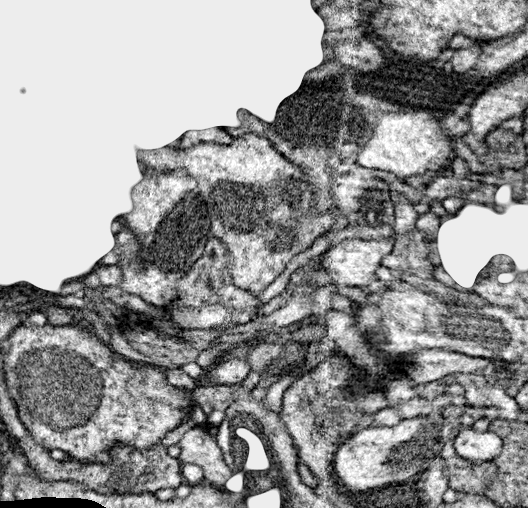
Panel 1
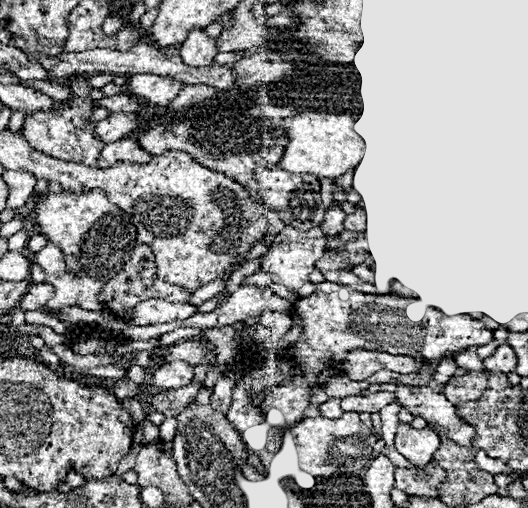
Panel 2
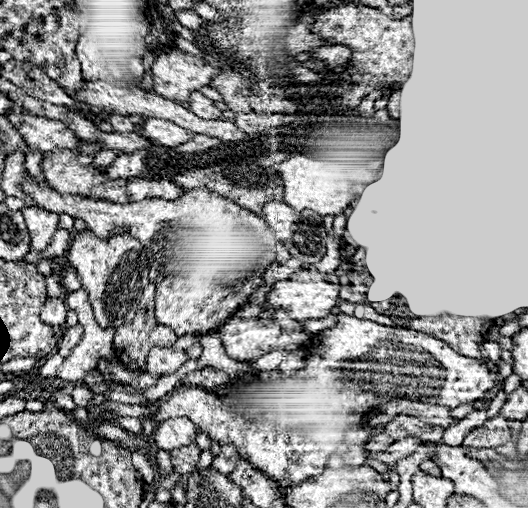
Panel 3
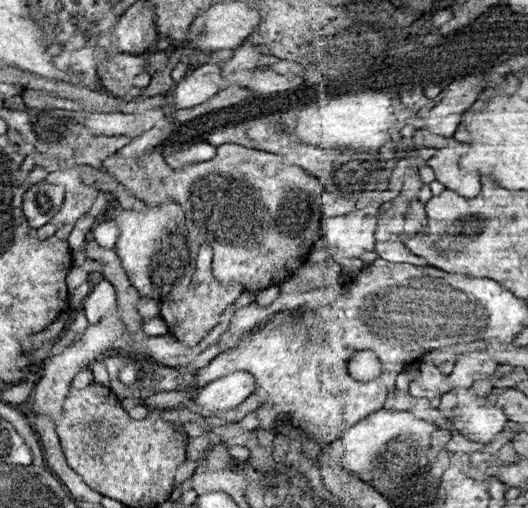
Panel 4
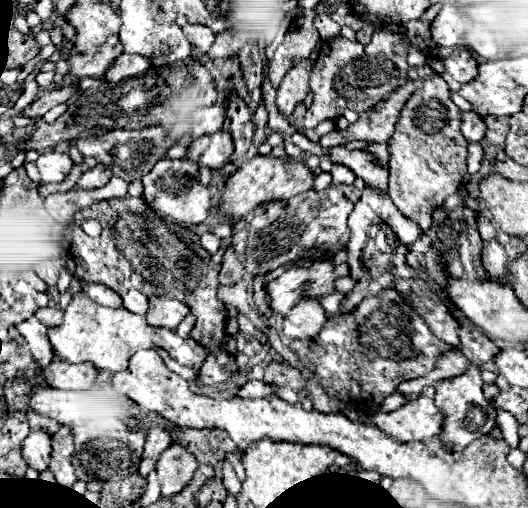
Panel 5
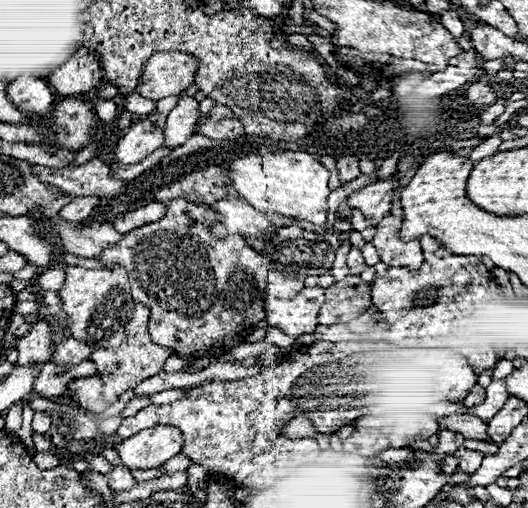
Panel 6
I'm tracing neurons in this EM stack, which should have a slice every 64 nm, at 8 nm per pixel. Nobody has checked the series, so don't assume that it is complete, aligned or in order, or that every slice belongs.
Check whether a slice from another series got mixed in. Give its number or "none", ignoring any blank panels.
5

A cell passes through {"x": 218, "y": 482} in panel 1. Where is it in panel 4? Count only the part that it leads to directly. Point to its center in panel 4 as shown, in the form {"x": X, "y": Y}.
{"x": 234, "y": 481}

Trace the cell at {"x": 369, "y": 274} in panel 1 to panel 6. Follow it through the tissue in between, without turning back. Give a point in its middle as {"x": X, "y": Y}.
{"x": 297, "y": 317}

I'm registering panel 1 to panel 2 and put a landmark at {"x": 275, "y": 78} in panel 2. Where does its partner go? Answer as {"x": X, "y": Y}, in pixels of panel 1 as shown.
{"x": 361, "y": 64}

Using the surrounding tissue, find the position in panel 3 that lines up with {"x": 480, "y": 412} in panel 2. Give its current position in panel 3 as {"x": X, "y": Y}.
{"x": 496, "y": 461}

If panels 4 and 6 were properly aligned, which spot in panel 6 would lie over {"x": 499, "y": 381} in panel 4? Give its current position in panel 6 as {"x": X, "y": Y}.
{"x": 435, "y": 447}

